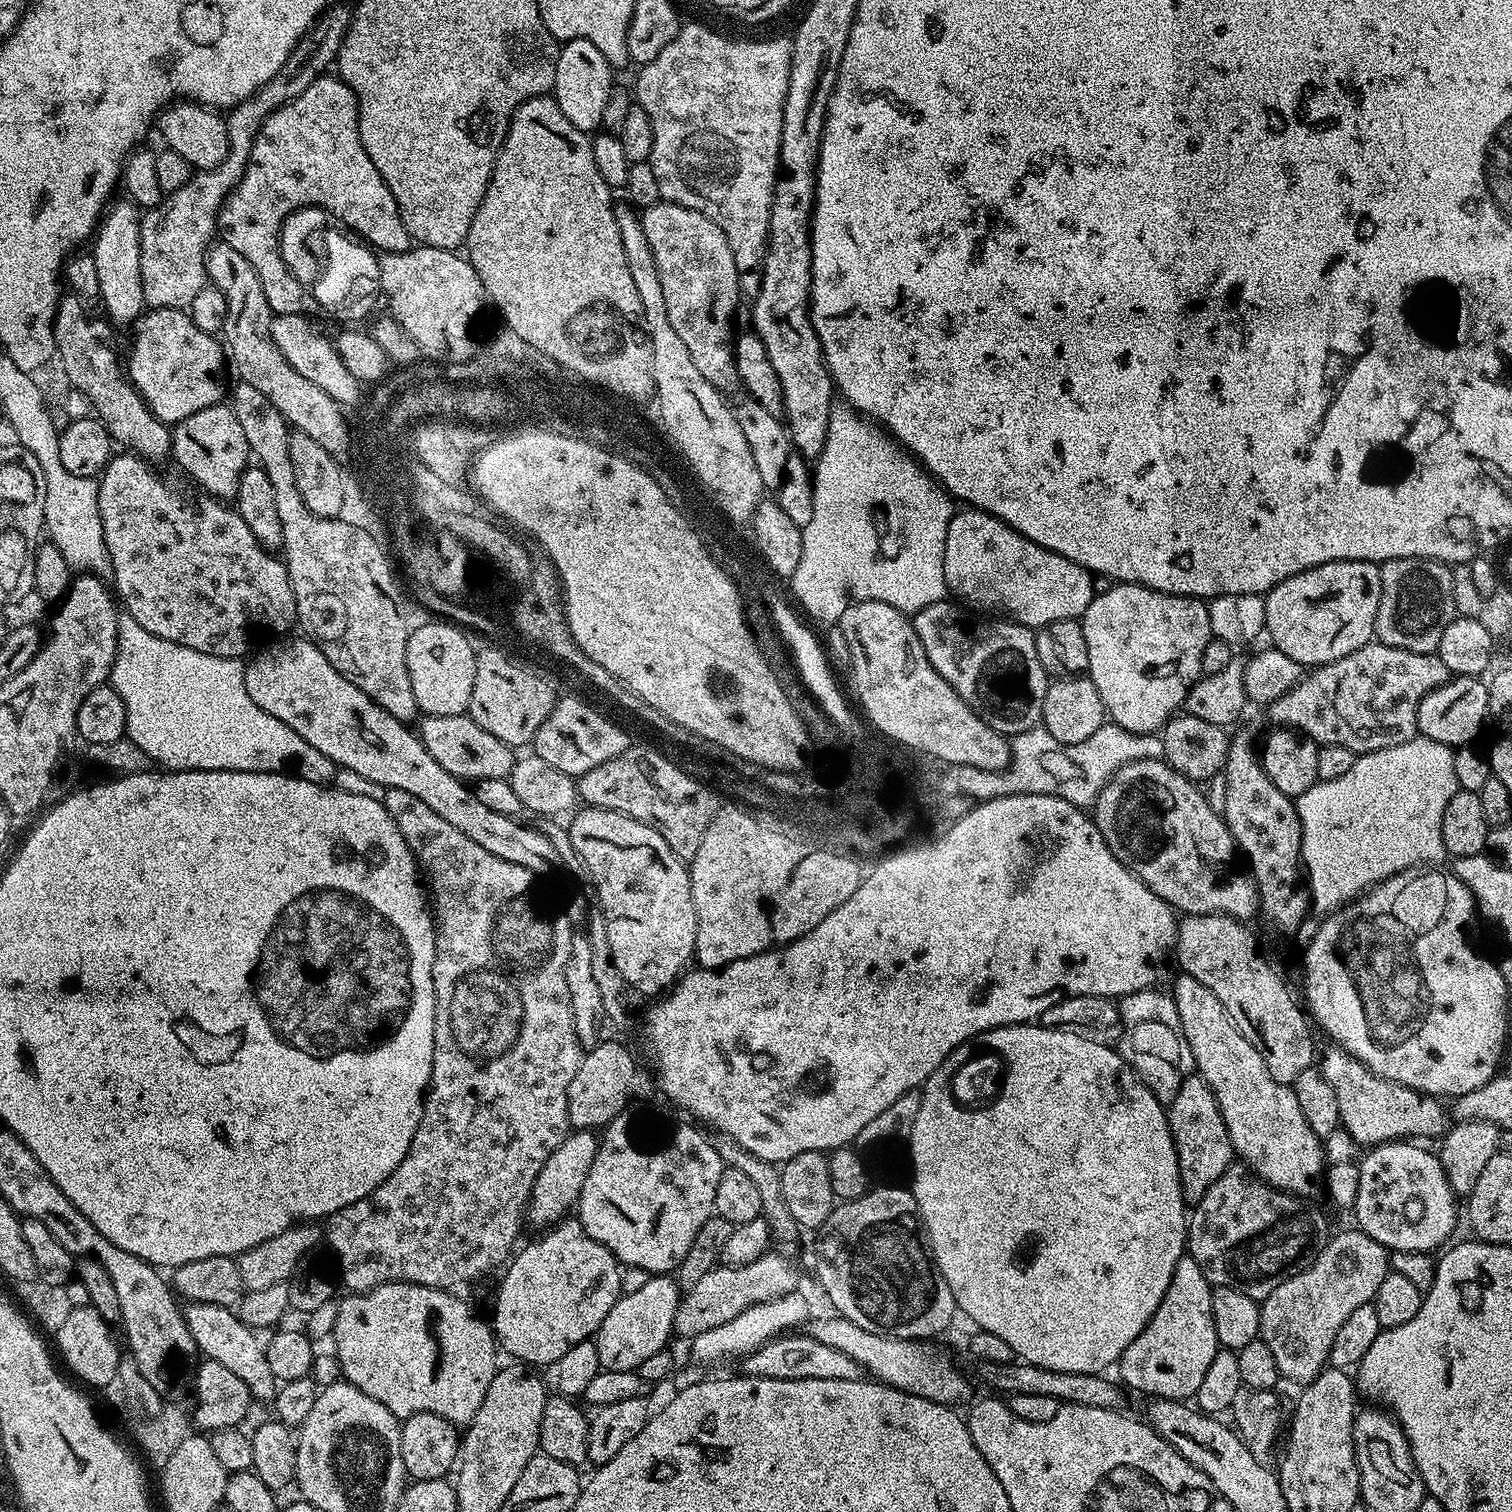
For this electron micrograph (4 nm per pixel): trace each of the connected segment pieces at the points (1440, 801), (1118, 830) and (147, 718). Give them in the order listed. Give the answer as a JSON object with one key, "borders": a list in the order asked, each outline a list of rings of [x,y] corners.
{"borders":[[[[1417,735],[1410,742],[1402,742],[1398,746],[1390,746],[1386,750],[1377,752],[1365,752],[1357,755],[1354,766],[1346,770],[1346,774],[1338,778],[1329,780],[1317,780],[1306,794],[1295,797],[1294,807],[1300,819],[1300,829],[1302,830],[1302,842],[1300,843],[1300,862],[1303,875],[1306,877],[1306,887],[1310,897],[1310,908],[1313,913],[1327,914],[1337,912],[1344,904],[1351,904],[1357,896],[1363,896],[1370,888],[1376,887],[1382,881],[1397,876],[1400,872],[1419,869],[1421,866],[1432,866],[1436,860],[1445,859],[1444,843],[1442,842],[1442,814],[1446,806],[1450,803],[1450,798],[1458,791],[1456,775],[1454,774],[1454,751],[1447,744],[1434,742],[1430,738]]],[[[1163,759],[1134,760],[1116,771],[1098,794],[1094,805],[1096,825],[1098,830],[1102,830],[1102,838],[1106,838],[1106,846],[1110,846],[1110,850],[1116,855],[1118,862],[1122,862],[1122,866],[1126,866],[1147,888],[1154,890],[1154,894],[1158,894],[1158,898],[1165,900],[1177,913],[1189,916],[1219,914],[1221,916],[1233,916],[1235,920],[1251,921],[1251,916],[1260,912],[1260,895],[1256,889],[1256,884],[1252,881],[1251,875],[1243,874],[1244,876],[1239,876],[1236,873],[1236,868],[1232,863],[1238,860],[1238,849],[1236,843],[1232,841],[1230,830],[1224,825],[1224,817],[1217,809],[1216,812],[1212,809],[1211,802],[1204,800],[1203,794],[1196,788],[1199,787],[1193,781],[1175,772]]],[[[130,615],[118,619],[118,646],[110,677],[110,687],[126,706],[126,736],[148,755],[153,765],[174,772],[282,772],[315,784],[329,783],[336,765],[314,749],[284,722],[267,714],[246,694],[244,664],[239,659],[218,658],[178,646],[142,630]]]]}

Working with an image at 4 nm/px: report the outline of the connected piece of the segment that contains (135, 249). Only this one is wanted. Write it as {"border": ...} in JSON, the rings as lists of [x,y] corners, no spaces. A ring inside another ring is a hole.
{"border":[[[124,198],[118,200],[105,211],[99,221],[94,233],[96,245],[90,248],[90,255],[94,258],[94,270],[98,270],[99,303],[104,304],[105,310],[108,311],[107,319],[116,326],[119,324],[132,326],[140,319],[146,308],[142,290],[140,216],[135,204]]]}

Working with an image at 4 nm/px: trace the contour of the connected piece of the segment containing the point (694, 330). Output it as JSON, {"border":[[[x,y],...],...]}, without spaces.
{"border":[[[667,202],[643,209],[640,221],[650,241],[650,250],[654,250],[670,326],[674,326],[678,338],[682,338],[702,378],[721,390],[737,387],[731,312],[742,300],[742,293],[740,276],[736,273],[734,254],[726,242],[726,234],[722,234],[722,230],[718,230],[716,223],[706,218],[706,214]]]}

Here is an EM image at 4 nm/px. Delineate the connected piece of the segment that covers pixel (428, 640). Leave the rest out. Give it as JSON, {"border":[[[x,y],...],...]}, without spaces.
{"border":[[[455,623],[424,624],[421,628],[413,627],[408,634],[406,646],[406,670],[410,674],[410,686],[414,686],[414,698],[417,709],[424,716],[449,716],[450,714],[465,715],[473,690],[476,666],[476,652],[472,644],[463,636]]]}

